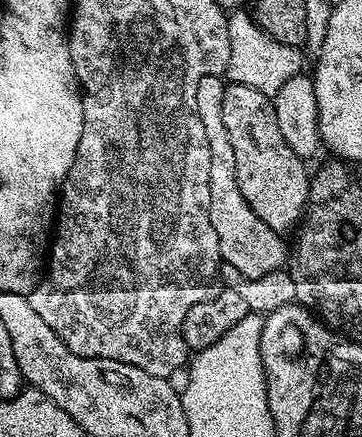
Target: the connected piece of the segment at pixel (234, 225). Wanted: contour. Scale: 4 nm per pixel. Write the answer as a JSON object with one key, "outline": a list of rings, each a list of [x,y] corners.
{"outline":[[[220,76],[205,77],[199,83],[199,95],[195,95],[195,103],[199,107],[199,119],[203,119],[203,131],[207,131],[207,147],[211,147],[211,223],[215,227],[215,235],[219,235],[219,251],[221,260],[226,265],[236,267],[251,279],[259,279],[263,275],[271,275],[282,268],[287,261],[286,238],[276,233],[251,211],[247,199],[243,199],[243,191],[239,191],[239,183],[235,175],[235,151],[231,151],[231,139],[227,139],[227,127],[223,127],[223,91],[226,82]]]}

